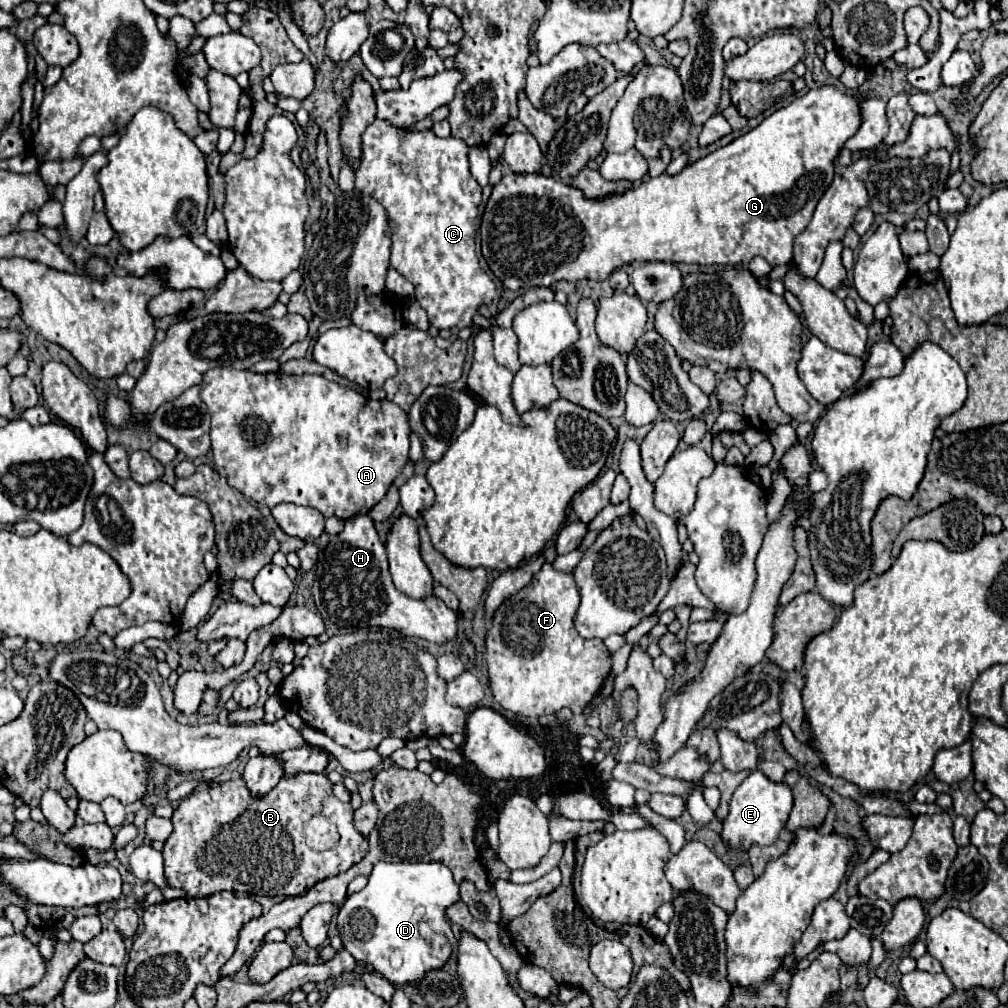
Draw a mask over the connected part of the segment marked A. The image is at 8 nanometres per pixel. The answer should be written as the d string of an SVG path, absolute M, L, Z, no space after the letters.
M216 367L204 375L200 397L212 413L210 437L218 473L246 499L254 499L270 509L278 503L294 503L314 507L324 517L334 515L340 519L368 513L386 495L408 461L410 425L406 413L386 399L370 399L322 375L258 375Z

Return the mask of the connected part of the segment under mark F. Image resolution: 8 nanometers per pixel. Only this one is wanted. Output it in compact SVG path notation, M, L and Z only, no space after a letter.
M544 563L534 579L516 595L506 599L494 613L492 625L486 633L486 667L490 677L490 689L494 699L508 711L526 717L552 715L564 707L572 709L574 715L582 715L584 707L598 693L604 679L610 675L612 653L606 649L602 639L582 639L576 633L574 617L580 607L580 593L572 573L554 569L552 563Z

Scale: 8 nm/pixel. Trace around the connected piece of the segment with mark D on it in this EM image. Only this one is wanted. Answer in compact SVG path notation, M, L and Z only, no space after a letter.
M380 861L372 869L368 885L346 897L338 913L338 931L350 955L376 969L392 985L412 985L432 969L444 967L452 953L456 937L446 919L446 909L460 901L458 883L442 861Z

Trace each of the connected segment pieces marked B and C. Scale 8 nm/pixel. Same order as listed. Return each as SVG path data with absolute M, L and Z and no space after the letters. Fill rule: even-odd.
M324 773L282 777L264 797L252 797L242 777L194 791L172 815L174 831L162 849L166 883L184 889L190 897L208 897L224 889L250 895L300 895L316 883L348 871L366 855L368 841L354 829L352 813L350 803L334 797ZM314 815L326 815L336 823L340 843L334 851L318 853L304 843L302 825Z
M376 119L374 123L370 123L366 127L366 131L362 133L362 161L360 167L356 171L356 191L362 193L370 193L374 199L378 199L386 211L388 211L388 219L392 223L392 257L390 257L390 267L394 267L402 277L406 277L414 287L416 287L416 299L422 305L422 309L426 309L430 323L439 330L447 330L452 327L466 327L472 325L472 315L476 313L478 305L484 303L484 297L496 297L496 285L494 281L480 269L478 257L476 257L476 247L474 247L474 237L476 231L480 227L480 201L482 201L482 187L476 183L476 179L470 175L468 169L468 145L462 139L456 137L448 137L448 139L440 139L436 137L432 131L408 131L408 129L396 129L392 127L388 121Z

